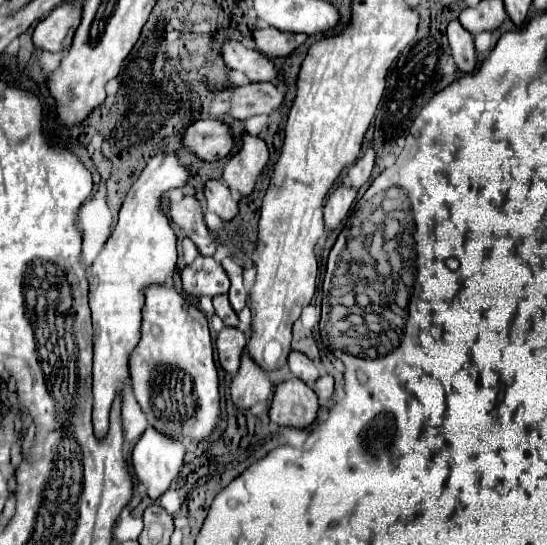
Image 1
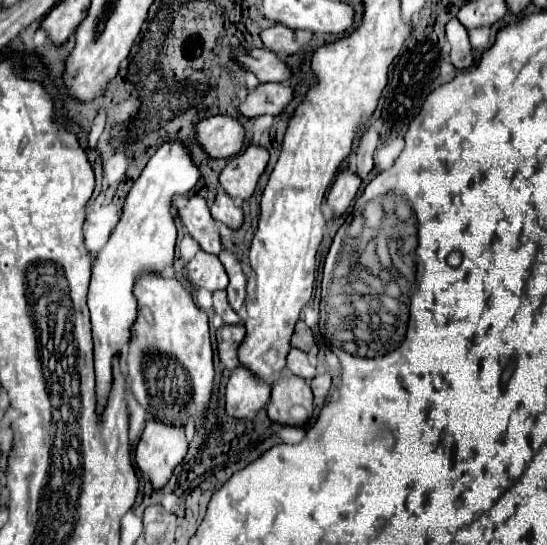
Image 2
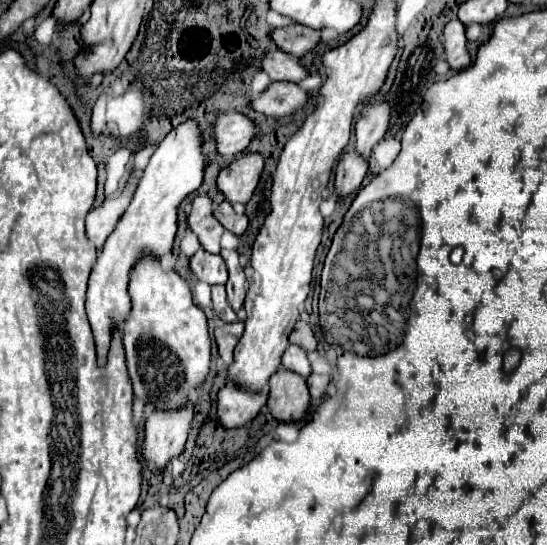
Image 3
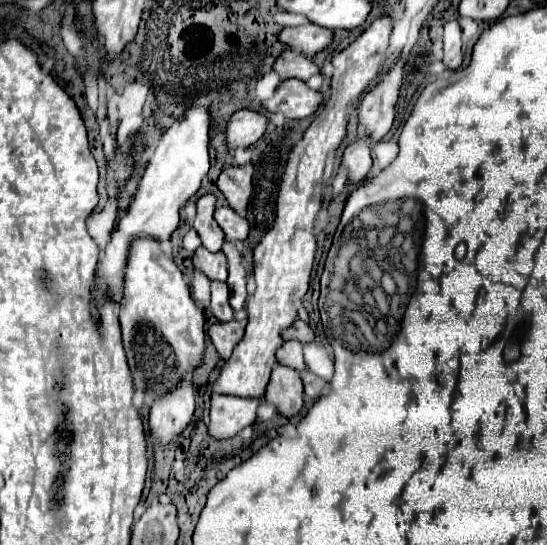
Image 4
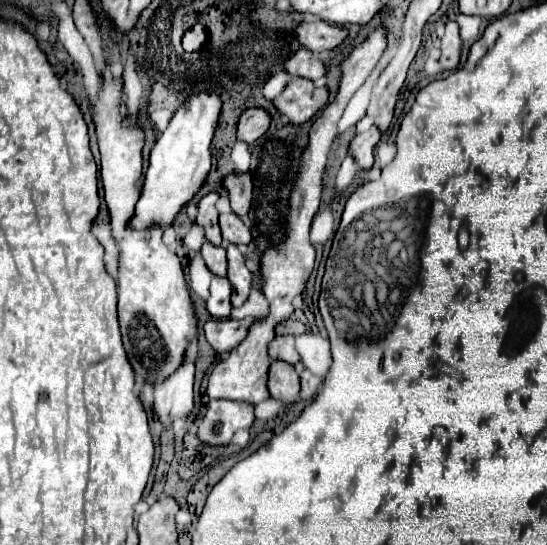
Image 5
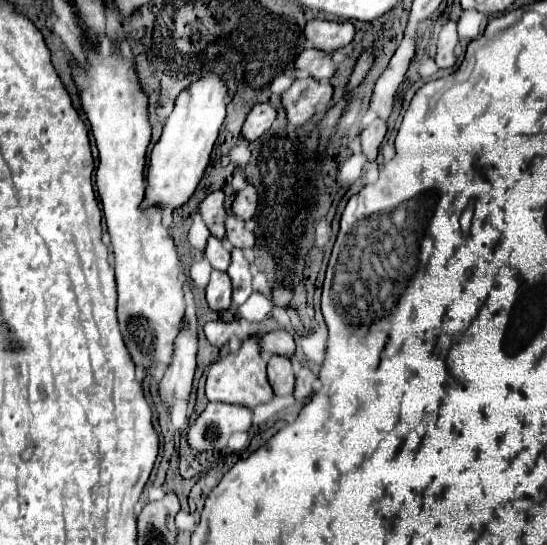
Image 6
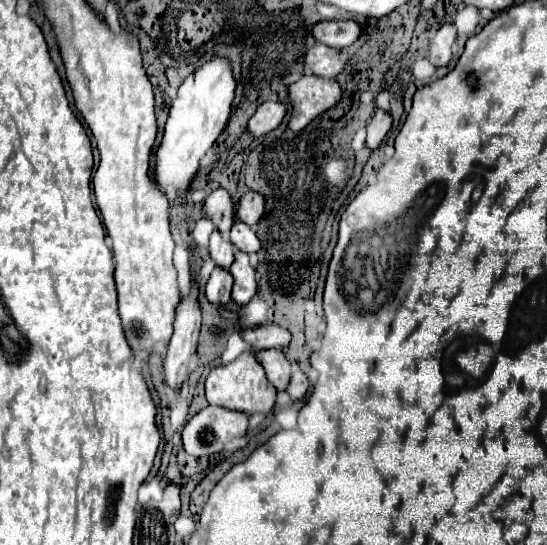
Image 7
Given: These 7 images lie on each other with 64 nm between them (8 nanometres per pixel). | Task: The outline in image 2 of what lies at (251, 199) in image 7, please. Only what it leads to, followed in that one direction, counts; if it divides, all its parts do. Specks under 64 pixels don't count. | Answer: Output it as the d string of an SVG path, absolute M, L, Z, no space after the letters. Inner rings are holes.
M250 144L242 154L232 158L220 172L222 190L228 192L230 198L248 200L266 164L268 164L268 152L262 146Z

